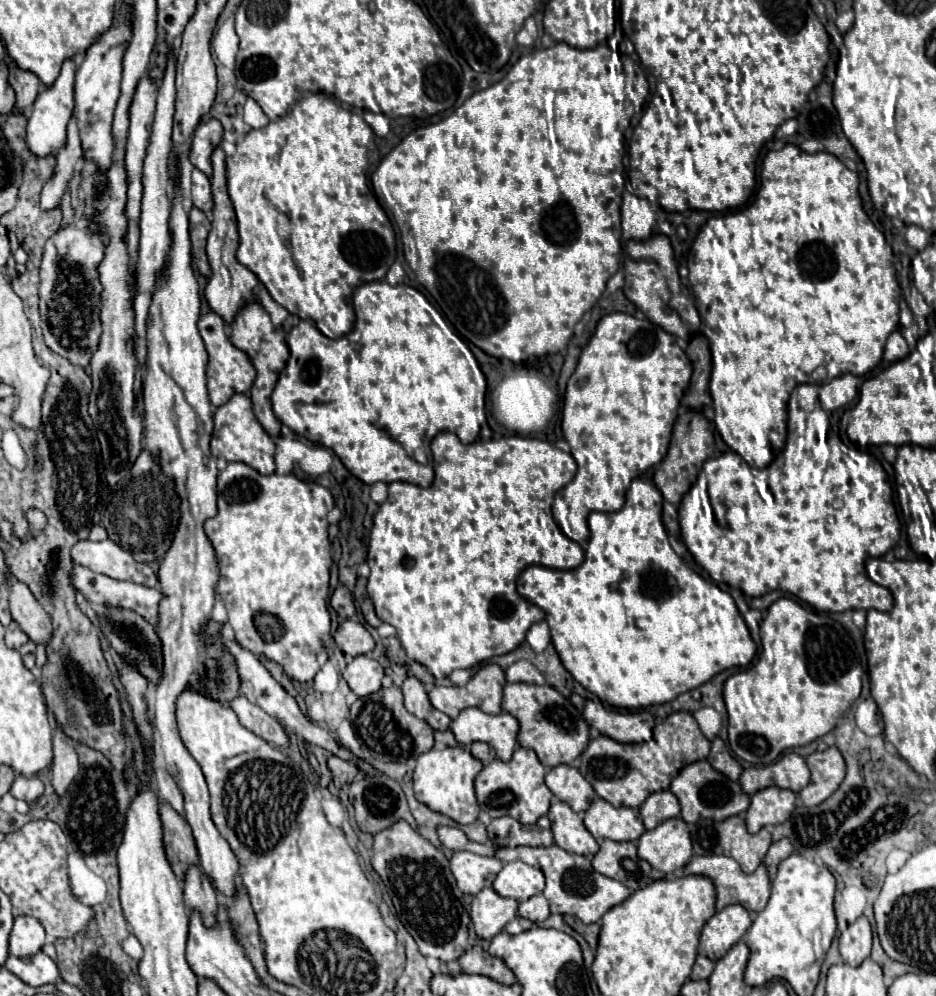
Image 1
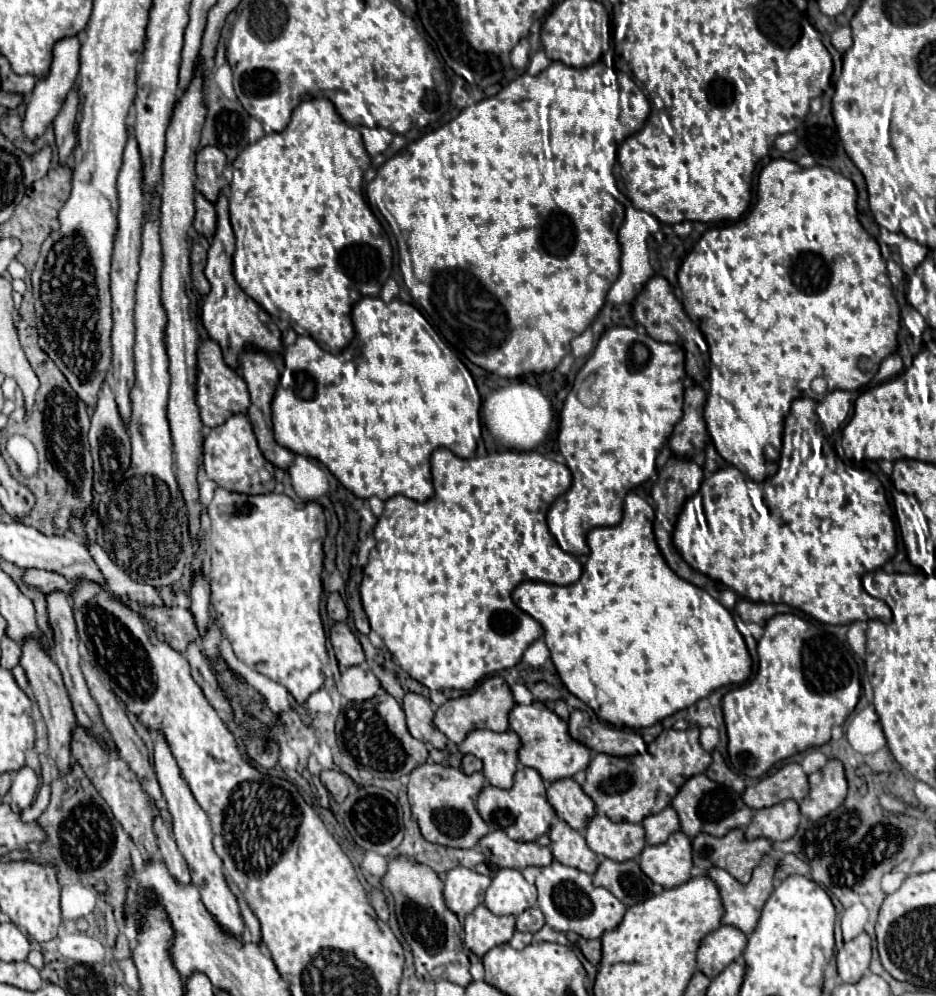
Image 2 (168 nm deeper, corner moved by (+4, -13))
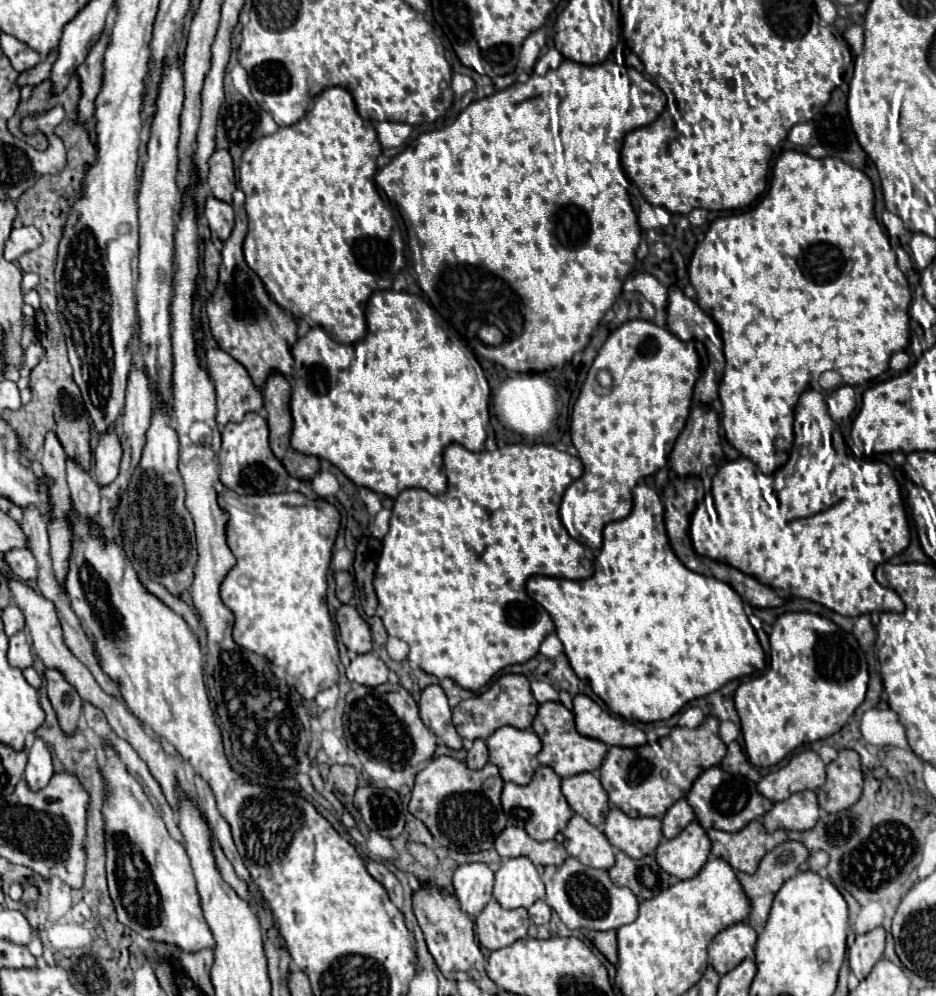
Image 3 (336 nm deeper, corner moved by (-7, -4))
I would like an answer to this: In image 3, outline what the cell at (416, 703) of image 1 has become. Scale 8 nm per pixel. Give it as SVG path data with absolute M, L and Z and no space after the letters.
M427 686L421 692L419 712L421 712L423 724L435 736L439 736L445 742L445 746L449 746L453 750L461 748L461 738L459 738L455 726L451 724L451 708L447 704L447 696L441 690L441 686Z

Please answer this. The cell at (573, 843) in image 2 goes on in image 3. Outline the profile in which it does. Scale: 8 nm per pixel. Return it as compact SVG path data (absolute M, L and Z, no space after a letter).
M575 814L569 820L567 828L563 830L563 836L565 836L563 842L565 850L581 864L591 868L603 868L603 870L609 870L615 864L613 846L609 844L607 836L599 828L591 826L579 814Z

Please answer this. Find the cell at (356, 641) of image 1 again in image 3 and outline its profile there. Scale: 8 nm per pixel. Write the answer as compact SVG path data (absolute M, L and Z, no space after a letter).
M341 604L335 610L335 620L339 624L341 640L349 652L353 652L353 654L371 652L371 648L373 648L371 628L351 604Z

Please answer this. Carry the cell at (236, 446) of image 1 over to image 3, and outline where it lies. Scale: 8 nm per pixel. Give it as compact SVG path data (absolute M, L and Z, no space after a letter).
M251 412L243 422L227 424L221 438L223 442L219 450L219 468L225 488L237 494L277 494L287 490L289 474L269 448L269 430L265 418Z

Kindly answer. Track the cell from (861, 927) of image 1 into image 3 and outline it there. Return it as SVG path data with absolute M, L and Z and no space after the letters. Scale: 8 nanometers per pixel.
M875 928L867 934L859 934L853 942L853 946L849 948L849 966L851 972L863 980L871 968L881 960L885 950L885 930L883 928Z

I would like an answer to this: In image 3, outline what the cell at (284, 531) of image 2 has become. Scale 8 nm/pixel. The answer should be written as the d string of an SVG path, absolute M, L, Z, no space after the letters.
M225 490L219 496L219 506L229 514L225 536L227 546L237 558L237 564L221 584L223 604L235 614L233 640L249 652L265 656L277 678L283 678L295 686L305 700L313 700L321 690L335 686L339 680L339 670L335 664L339 650L335 628L325 604L325 594L331 550L340 528L340 514L335 506L325 500L308 499L299 492L239 496L233 490Z

